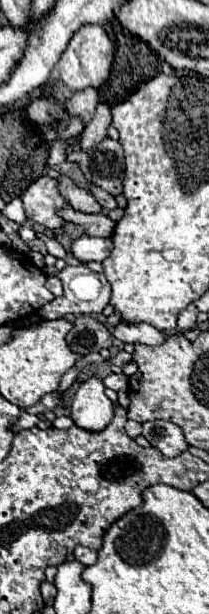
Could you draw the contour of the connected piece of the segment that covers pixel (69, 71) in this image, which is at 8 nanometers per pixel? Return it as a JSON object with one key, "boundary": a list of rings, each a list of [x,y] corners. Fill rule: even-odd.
{"boundary":[[[84,24],[70,38],[68,48],[64,50],[64,54],[60,56],[60,60],[56,64],[56,72],[58,72],[60,80],[72,92],[78,92],[78,90],[84,90],[88,86],[100,88],[110,76],[112,62],[114,62],[114,44],[108,38],[108,34],[104,32],[104,28],[98,24]]]}

